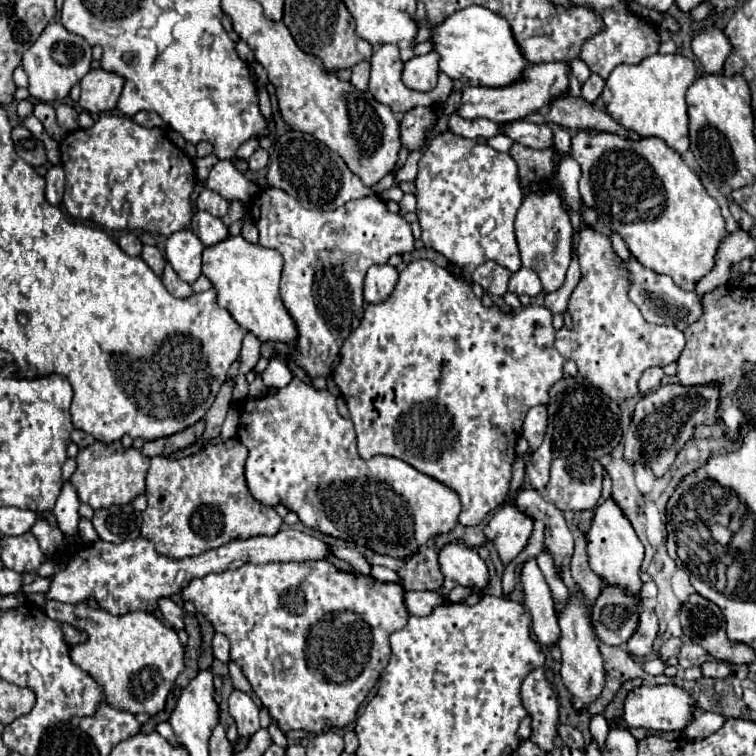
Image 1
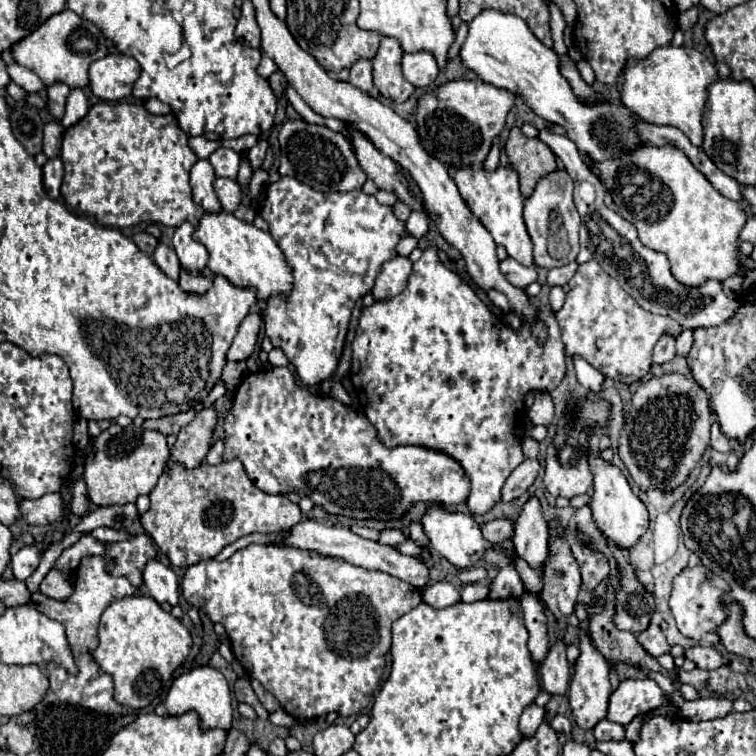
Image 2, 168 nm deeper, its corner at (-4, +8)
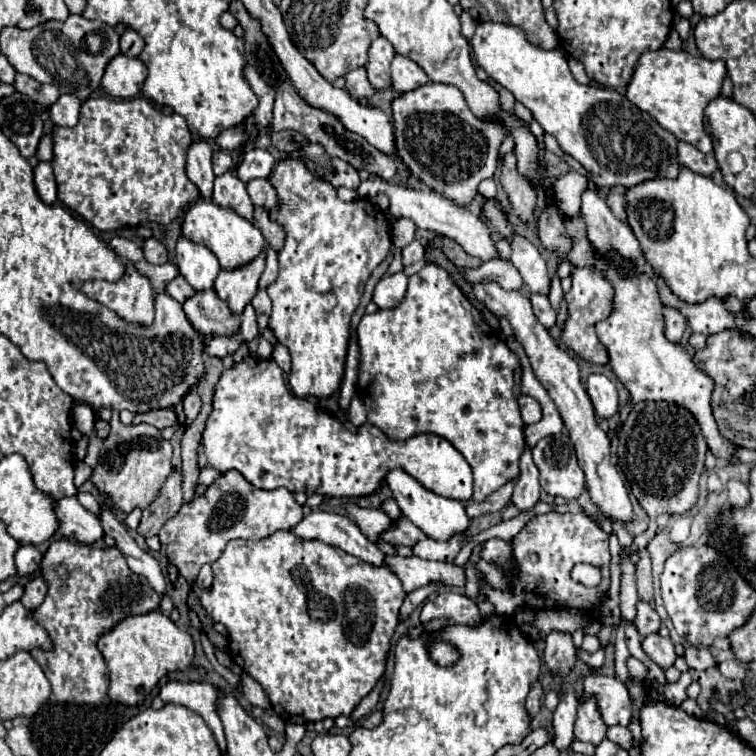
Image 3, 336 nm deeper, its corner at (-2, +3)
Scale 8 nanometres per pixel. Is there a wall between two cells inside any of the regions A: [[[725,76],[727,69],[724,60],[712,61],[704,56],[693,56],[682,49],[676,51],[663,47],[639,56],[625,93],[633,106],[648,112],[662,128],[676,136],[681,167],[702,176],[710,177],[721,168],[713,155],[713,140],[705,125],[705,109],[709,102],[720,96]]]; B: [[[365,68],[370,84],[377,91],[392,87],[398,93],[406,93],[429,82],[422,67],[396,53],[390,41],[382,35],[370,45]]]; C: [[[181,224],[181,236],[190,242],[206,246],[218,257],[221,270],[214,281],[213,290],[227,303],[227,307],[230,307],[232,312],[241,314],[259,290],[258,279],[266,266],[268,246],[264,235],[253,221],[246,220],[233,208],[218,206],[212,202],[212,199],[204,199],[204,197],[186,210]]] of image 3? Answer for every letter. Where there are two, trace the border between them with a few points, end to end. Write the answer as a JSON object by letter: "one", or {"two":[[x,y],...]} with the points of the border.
{"A":{"two":[[679,141],[685,140],[705,153],[712,154]]},"B":{"two":[[396,53],[389,67],[391,86]]},"C":{"two":[[266,244],[247,263],[228,270],[221,269]]}}

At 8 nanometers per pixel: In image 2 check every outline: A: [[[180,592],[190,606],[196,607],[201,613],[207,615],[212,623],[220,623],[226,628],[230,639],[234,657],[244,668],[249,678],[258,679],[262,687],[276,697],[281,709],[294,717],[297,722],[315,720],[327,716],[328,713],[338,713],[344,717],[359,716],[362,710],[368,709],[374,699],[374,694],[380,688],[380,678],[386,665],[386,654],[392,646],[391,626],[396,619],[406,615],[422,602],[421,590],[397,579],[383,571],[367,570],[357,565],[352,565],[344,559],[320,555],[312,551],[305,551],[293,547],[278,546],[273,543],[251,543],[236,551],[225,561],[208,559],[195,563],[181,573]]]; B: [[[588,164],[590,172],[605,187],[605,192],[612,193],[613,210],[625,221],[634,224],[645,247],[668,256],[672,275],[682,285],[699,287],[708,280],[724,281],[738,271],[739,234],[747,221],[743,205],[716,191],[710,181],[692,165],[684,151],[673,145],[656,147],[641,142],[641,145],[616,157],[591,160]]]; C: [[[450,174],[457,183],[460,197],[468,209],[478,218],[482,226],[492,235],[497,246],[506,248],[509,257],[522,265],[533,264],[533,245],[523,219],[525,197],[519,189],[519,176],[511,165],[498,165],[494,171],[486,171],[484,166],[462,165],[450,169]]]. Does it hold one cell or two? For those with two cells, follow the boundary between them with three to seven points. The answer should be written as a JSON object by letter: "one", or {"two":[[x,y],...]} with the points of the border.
{"A":"one","B":"one","C":"one"}

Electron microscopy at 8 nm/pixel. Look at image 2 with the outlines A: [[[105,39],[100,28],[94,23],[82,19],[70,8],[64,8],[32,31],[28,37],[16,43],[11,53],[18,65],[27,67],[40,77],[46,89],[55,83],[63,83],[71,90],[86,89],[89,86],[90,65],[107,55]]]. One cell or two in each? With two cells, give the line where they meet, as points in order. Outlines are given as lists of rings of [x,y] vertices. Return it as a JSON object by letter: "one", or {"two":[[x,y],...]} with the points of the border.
{"A":"one"}

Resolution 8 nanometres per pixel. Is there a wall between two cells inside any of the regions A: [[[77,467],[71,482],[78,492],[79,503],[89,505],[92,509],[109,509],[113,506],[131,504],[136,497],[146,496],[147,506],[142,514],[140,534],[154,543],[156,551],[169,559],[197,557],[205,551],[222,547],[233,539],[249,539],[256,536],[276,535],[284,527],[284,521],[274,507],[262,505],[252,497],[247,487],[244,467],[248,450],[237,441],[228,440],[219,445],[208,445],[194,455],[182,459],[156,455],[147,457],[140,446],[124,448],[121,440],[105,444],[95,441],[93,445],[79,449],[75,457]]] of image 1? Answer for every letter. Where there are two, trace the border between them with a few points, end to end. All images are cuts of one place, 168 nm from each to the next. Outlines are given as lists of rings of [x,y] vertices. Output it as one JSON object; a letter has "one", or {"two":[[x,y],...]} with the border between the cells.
{"A":{"two":[[151,458],[144,479],[145,493]]}}

